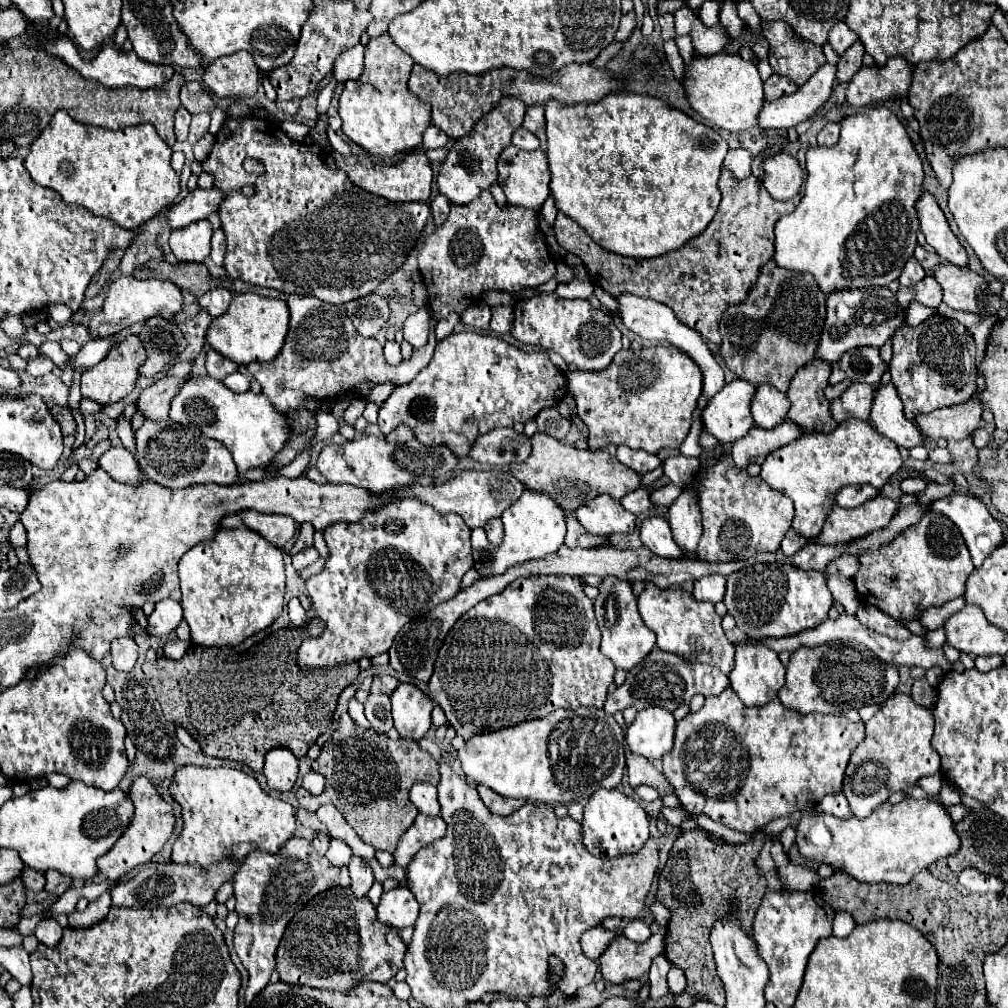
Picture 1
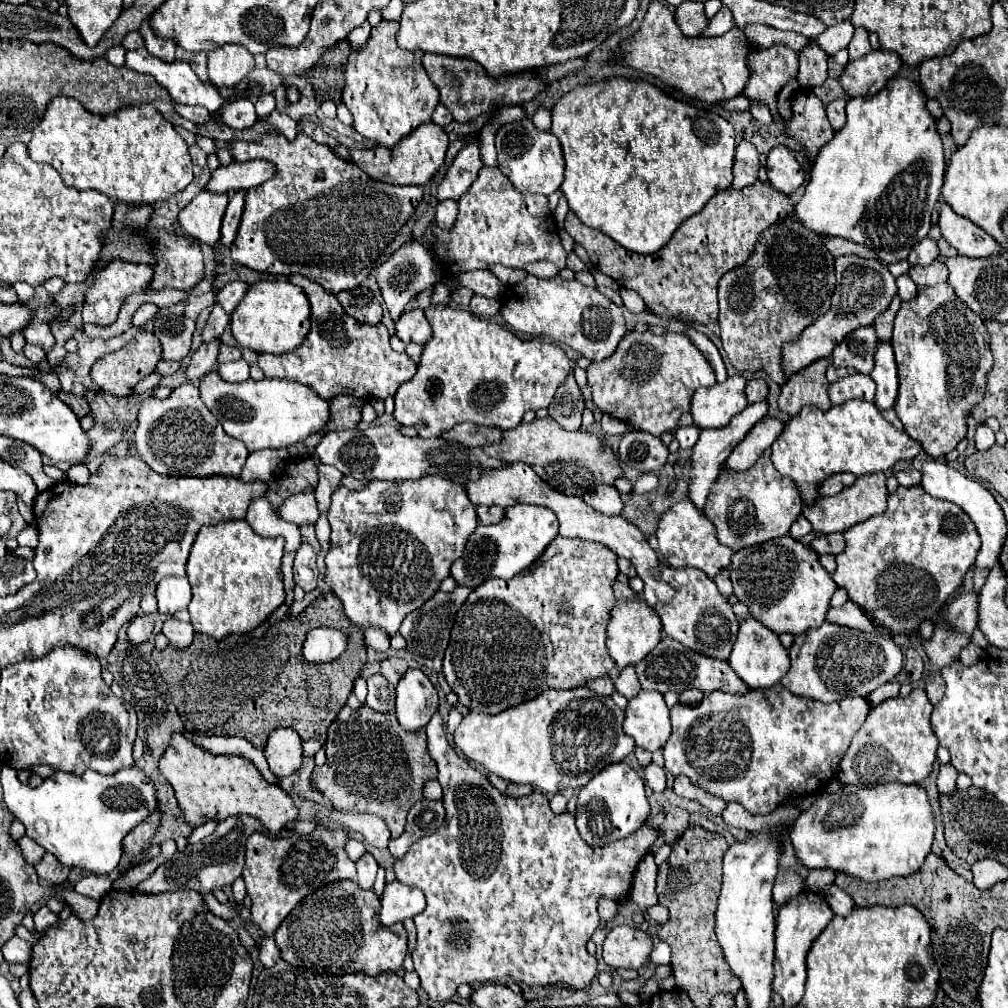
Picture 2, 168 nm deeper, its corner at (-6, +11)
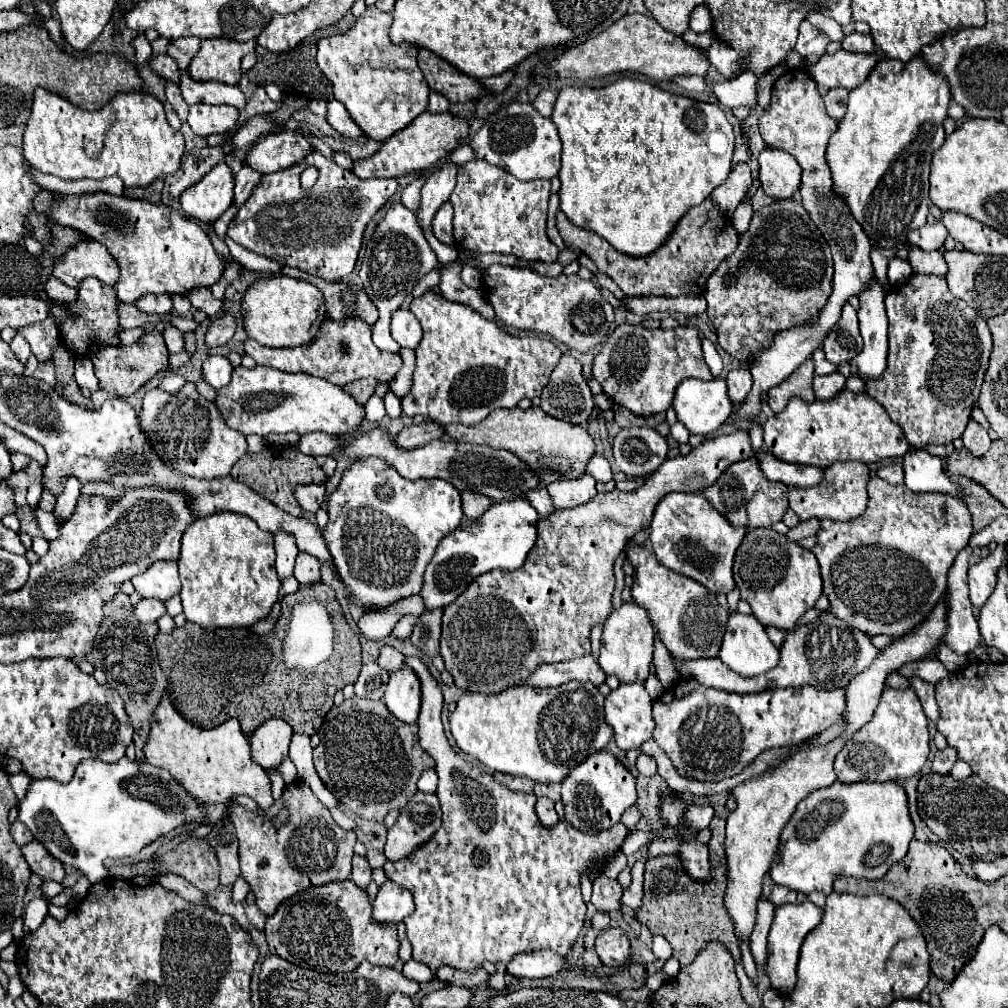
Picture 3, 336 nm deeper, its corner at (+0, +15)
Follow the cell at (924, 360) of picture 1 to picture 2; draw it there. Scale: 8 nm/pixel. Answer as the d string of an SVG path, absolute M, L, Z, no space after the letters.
M936 284L932 288L920 288L916 300L902 302L894 320L892 348L896 354L900 378L896 414L902 420L906 434L914 438L926 454L934 458L946 456L966 436L966 418L970 414L970 408L984 396L986 374L992 368L990 336L980 316L974 314L964 302L960 302L950 284Z

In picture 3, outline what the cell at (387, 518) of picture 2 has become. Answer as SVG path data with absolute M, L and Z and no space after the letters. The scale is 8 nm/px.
M362 458L350 464L338 488L328 498L328 524L322 534L334 558L338 576L346 586L346 594L360 608L386 608L400 598L414 596L422 588L422 574L434 556L438 542L454 532L462 522L460 492L446 480L406 480L382 458Z

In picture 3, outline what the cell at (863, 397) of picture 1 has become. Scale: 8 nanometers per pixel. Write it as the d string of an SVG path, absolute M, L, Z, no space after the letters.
M834 372L834 374L828 374L828 376L814 376L812 388L814 388L816 398L830 400L844 388L844 384L846 384L846 378L838 372Z

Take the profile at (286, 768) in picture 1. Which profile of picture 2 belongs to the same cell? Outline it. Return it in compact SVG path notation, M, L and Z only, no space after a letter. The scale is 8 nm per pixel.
M280 728L272 732L268 744L264 748L264 756L268 760L270 770L278 778L286 778L294 774L302 764L302 740L292 728Z

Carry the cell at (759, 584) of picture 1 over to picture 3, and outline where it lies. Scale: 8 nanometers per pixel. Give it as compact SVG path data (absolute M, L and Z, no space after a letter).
M772 528L748 530L734 558L734 580L740 598L750 604L752 614L764 626L776 626L780 630L790 630L806 610L814 608L822 594L816 556L796 542L788 542L784 534L778 534Z

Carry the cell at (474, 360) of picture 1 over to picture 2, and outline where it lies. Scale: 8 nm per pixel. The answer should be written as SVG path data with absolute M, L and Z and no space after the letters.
M428 306L426 318L434 334L422 350L418 372L404 382L394 396L394 418L404 426L414 426L422 438L438 436L460 422L498 426L504 430L516 428L528 410L536 412L548 408L556 388L568 378L570 360L556 344L540 340L524 342L500 324L492 324L466 310L454 310L450 306Z

